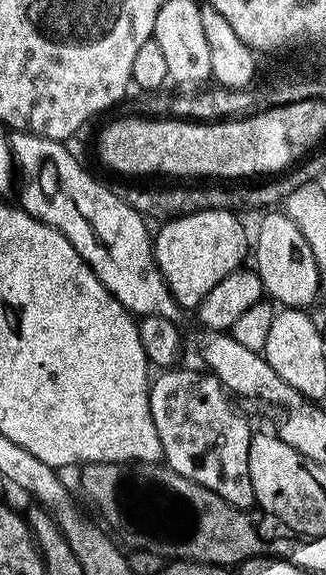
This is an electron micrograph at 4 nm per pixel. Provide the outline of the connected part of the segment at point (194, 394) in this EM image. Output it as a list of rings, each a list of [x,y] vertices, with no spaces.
[[[163,369],[159,373],[162,375],[150,383],[152,424],[156,424],[156,436],[160,436],[165,465],[170,465],[187,483],[200,484],[239,510],[250,510],[255,505],[248,472],[252,429],[234,407],[235,399],[213,374],[182,369]]]

